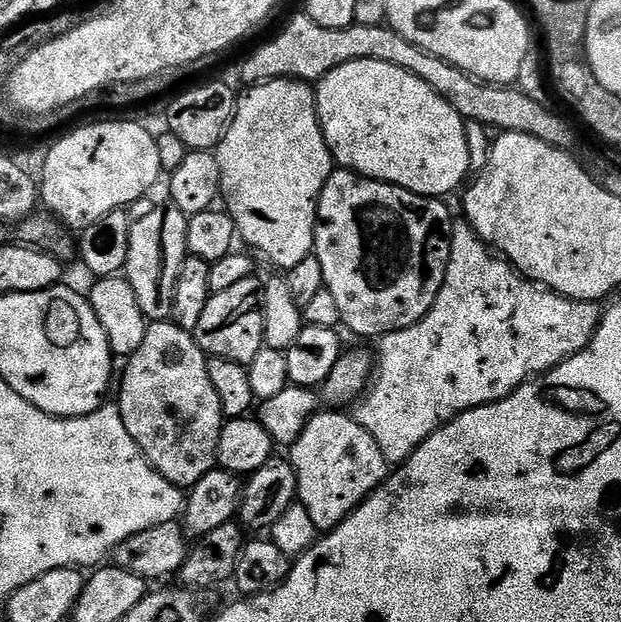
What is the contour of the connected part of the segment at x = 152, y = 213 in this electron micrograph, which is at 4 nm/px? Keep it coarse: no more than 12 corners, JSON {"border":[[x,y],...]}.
{"border":[[165,202],[130,230],[123,275],[149,322],[171,317],[190,255],[184,212]]}

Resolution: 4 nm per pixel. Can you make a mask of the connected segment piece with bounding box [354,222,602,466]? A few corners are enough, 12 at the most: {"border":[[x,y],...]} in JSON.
{"border":[[453,223],[354,418],[399,466],[588,347],[602,308]]}

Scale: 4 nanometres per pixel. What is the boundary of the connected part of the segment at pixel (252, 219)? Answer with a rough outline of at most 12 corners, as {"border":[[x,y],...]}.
{"border":[[253,84],[215,149],[241,241],[313,255],[334,171],[316,93]]}

